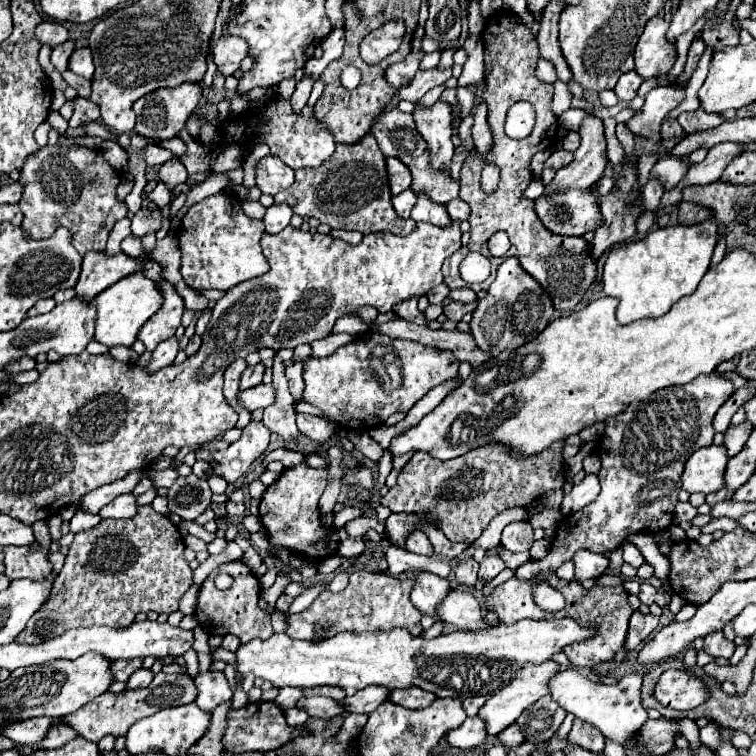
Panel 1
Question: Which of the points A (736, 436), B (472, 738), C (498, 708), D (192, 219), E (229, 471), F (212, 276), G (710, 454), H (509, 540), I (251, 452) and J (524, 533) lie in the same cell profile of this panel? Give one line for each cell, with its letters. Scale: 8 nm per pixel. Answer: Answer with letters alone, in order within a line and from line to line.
A
B
C
D F
E I
G
H J

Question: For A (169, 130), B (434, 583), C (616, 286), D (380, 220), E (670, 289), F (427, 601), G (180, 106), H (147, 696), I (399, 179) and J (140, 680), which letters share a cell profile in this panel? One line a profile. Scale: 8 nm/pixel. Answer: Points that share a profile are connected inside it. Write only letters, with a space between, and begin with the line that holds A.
A G
B F
C E
D
H
I
J

